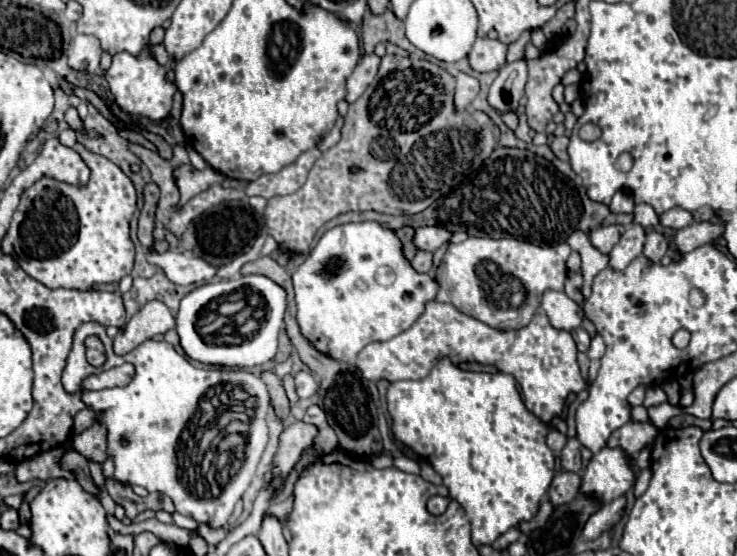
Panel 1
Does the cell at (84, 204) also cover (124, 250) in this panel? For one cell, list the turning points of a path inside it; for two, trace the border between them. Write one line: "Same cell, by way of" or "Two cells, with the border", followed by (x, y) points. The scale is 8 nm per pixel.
Same cell, by way of (84, 218), (120, 244)

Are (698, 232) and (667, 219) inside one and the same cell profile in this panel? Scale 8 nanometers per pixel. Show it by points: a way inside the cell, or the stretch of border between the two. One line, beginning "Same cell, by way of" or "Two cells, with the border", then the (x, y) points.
Two cells, with the border (673, 233), (675, 231), (681, 230), (682, 228), (686, 228), (686, 226), (690, 226), (690, 224), (693, 224), (695, 221)

